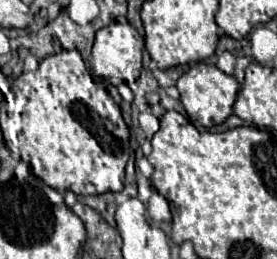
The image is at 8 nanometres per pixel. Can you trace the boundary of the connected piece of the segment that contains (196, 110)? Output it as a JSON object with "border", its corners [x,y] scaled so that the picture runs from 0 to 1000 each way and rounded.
{"border":[[[704,243],[675,282],[661,282],[639,313],[639,344],[653,359],[653,398],[682,444],[682,459],[718,467],[733,490],[769,490],[798,483],[834,436],[841,436],[841,398],[863,351],[863,320],[841,290],[805,282],[776,251],[755,243]]]}

